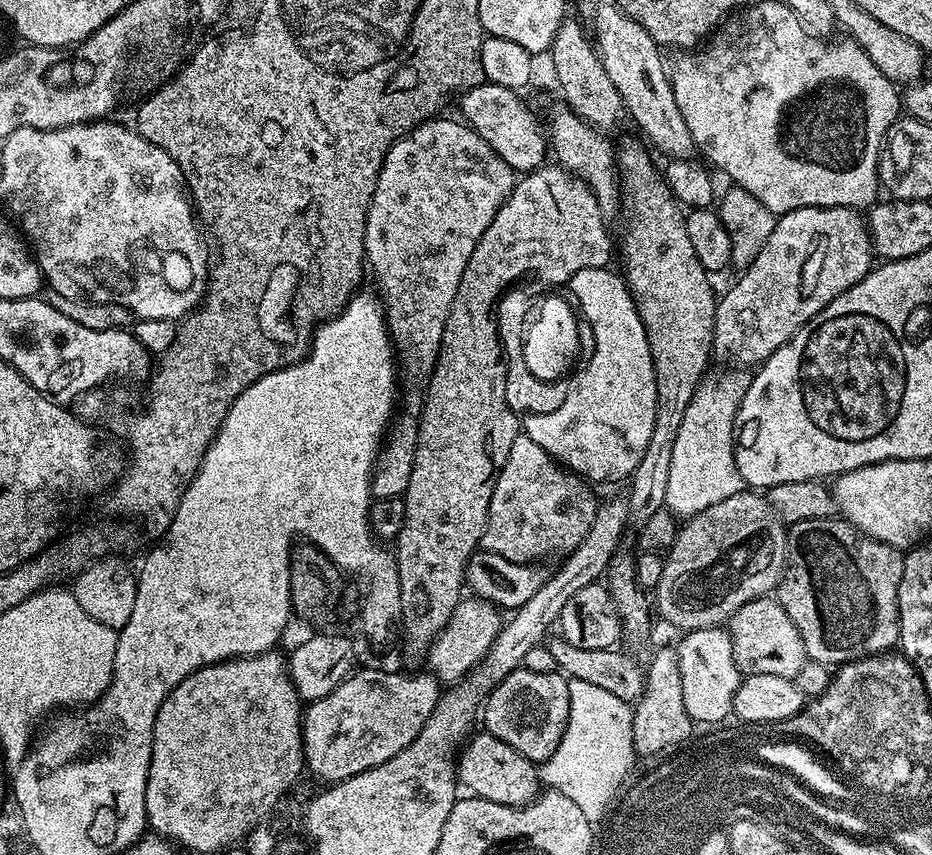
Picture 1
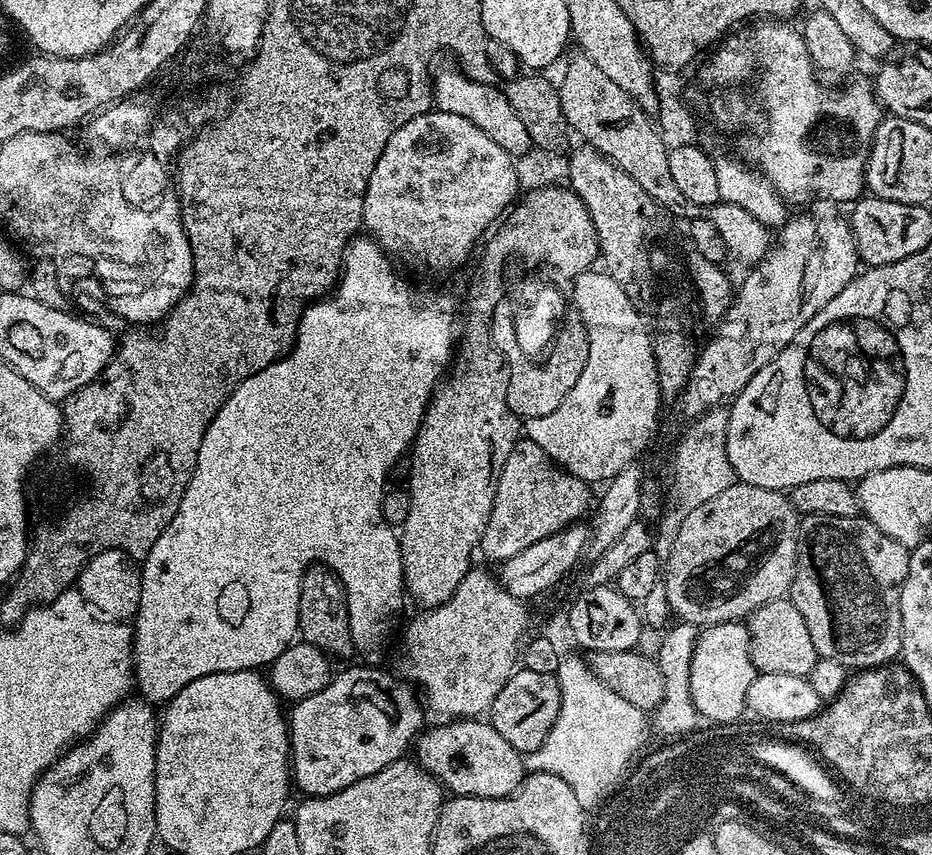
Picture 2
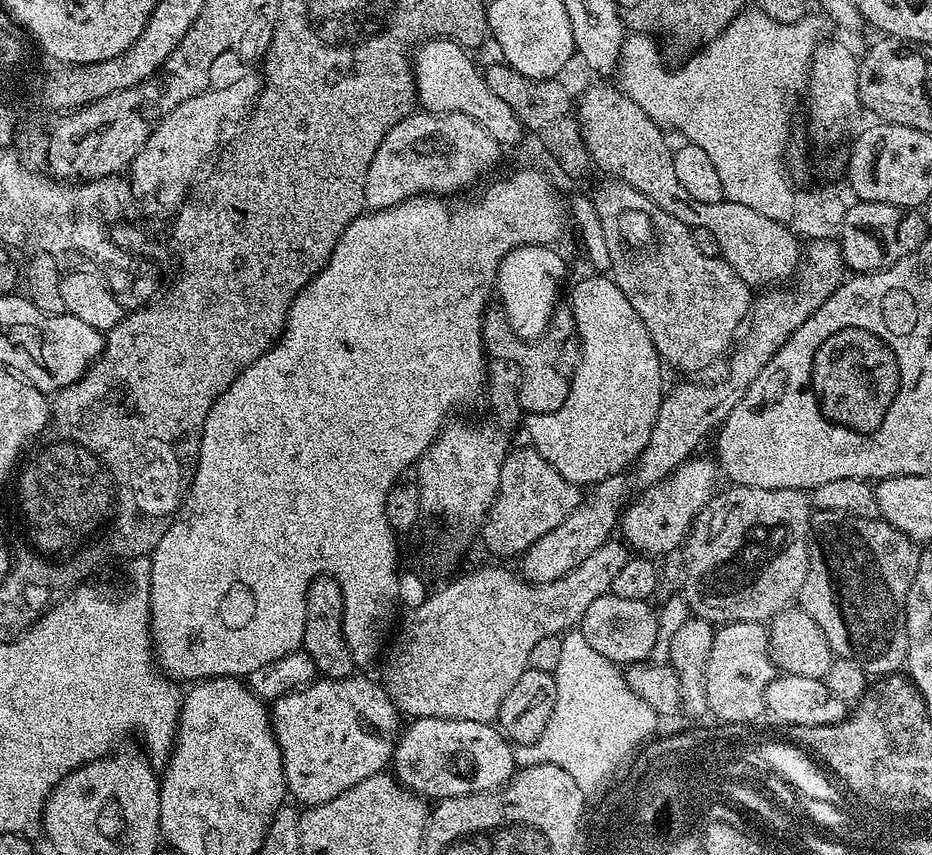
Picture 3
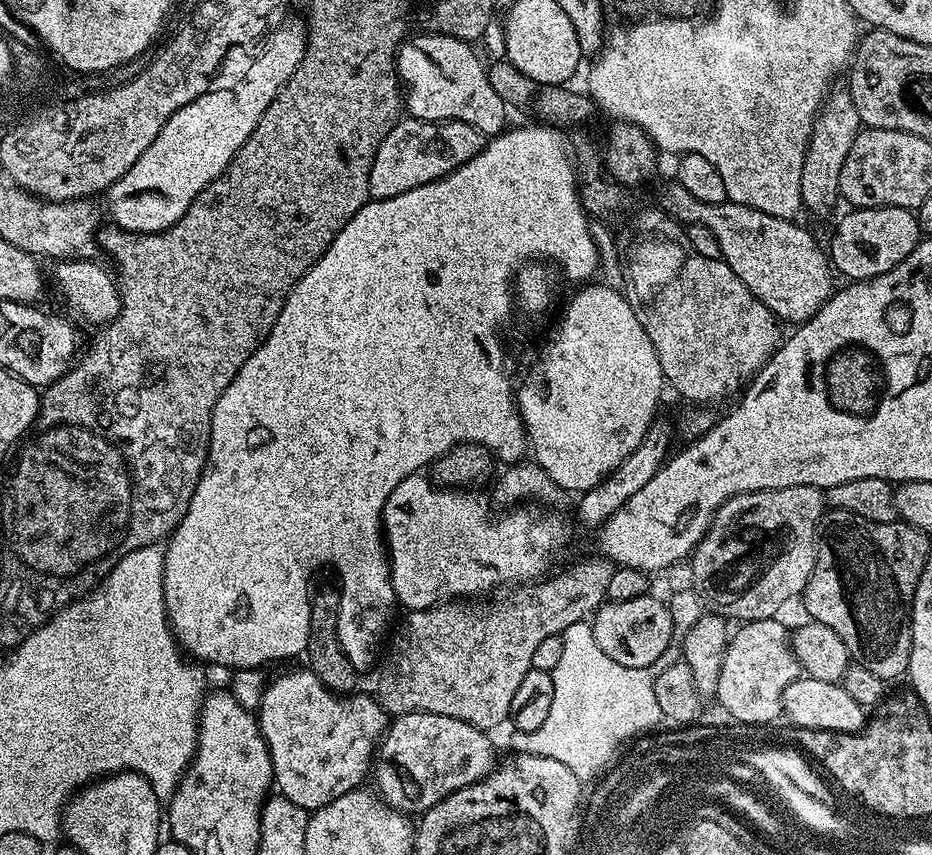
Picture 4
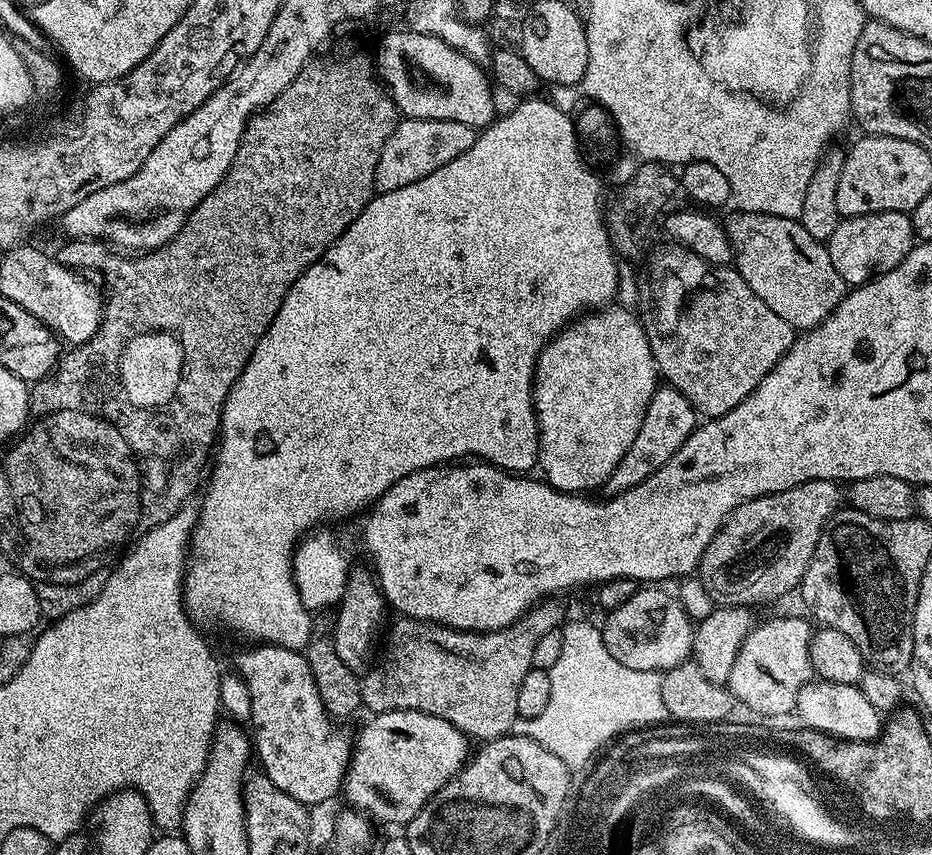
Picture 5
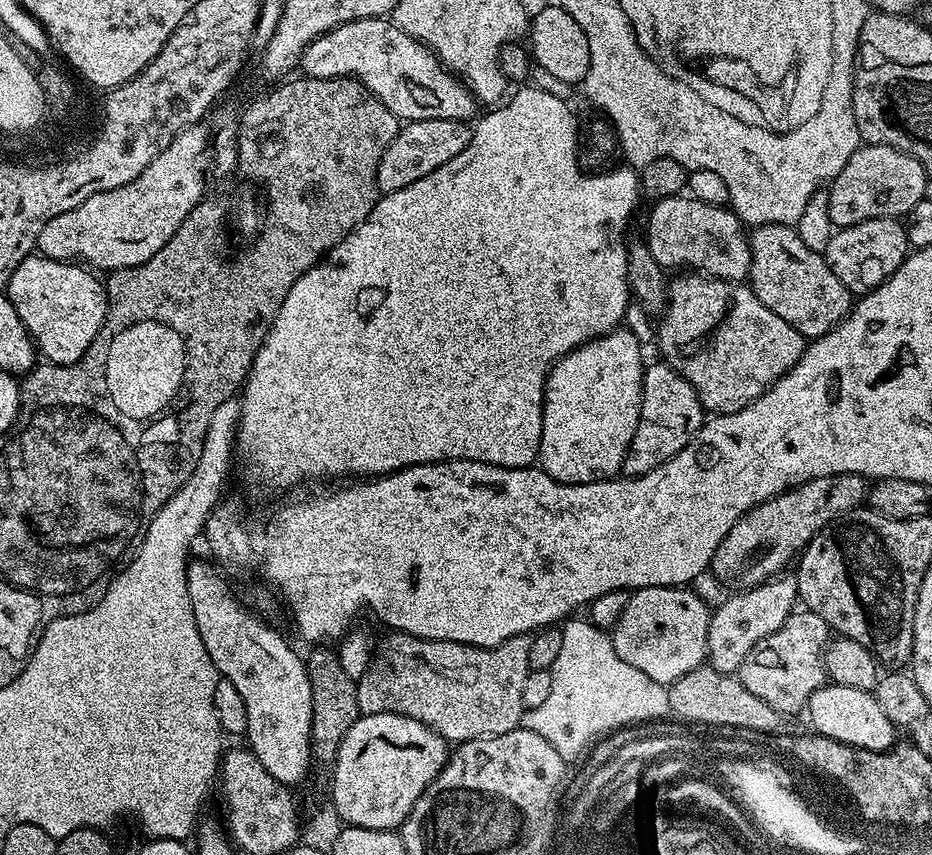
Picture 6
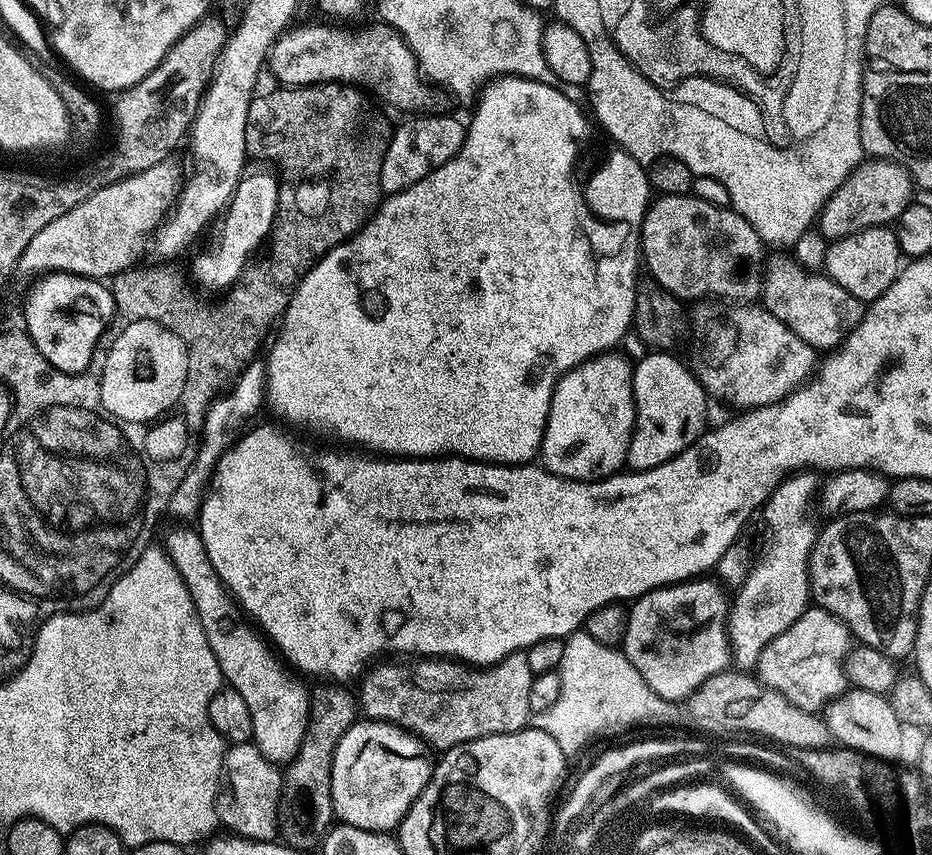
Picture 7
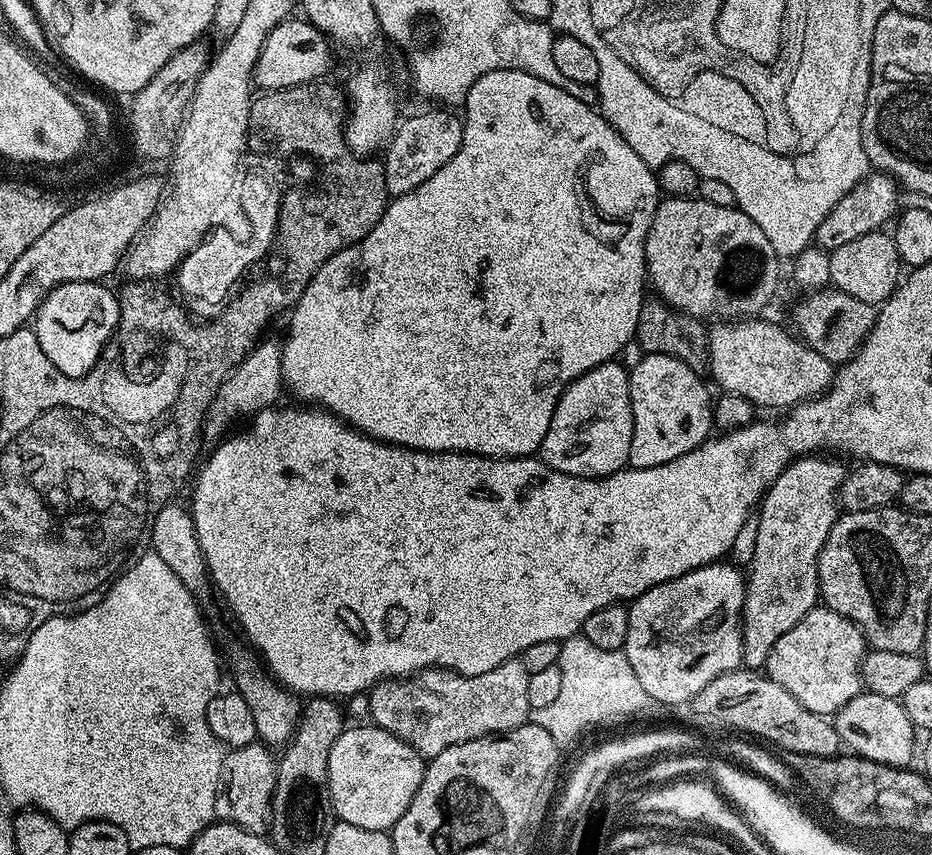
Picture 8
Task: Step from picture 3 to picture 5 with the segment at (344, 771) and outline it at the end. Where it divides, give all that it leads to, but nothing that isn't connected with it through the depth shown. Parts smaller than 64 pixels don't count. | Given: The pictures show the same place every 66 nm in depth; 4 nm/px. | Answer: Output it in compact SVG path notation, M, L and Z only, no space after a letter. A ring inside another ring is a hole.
M257 643L248 646L236 660L235 671L245 680L250 692L250 739L254 745L254 756L262 767L263 775L298 802L306 806L320 804L332 795L339 793L344 787L344 778L348 774L348 764L352 761L354 747L350 736L332 728L333 721L328 711L322 706L322 698L318 694L318 686L314 686L314 674L310 674L310 666L306 662L303 651L295 652L277 644Z

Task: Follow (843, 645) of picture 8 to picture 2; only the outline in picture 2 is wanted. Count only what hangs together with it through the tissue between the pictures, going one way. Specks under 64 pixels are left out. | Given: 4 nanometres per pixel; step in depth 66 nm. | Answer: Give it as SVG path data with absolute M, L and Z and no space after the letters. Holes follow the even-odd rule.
M731 620L730 622L722 622L721 624L709 624L703 629L696 637L696 645L692 647L692 661L690 662L690 686L689 692L692 695L692 702L695 711L701 716L704 715L705 721L715 724L732 724L741 719L742 714L745 715L746 709L748 707L748 691L750 686L754 682L754 678L757 675L756 667L752 661L752 647L750 646L750 634L748 633L748 625L744 622L737 622Z

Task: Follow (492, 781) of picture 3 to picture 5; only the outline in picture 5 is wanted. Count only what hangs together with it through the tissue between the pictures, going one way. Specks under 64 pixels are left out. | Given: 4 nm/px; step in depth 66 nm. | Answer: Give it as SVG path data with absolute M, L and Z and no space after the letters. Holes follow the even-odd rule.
M394 710L377 712L372 721L354 736L352 761L348 764L348 774L344 778L342 796L349 800L351 807L361 814L367 814L373 821L384 824L407 825L408 821L426 806L426 802L442 786L449 784L464 769L470 759L469 737L460 732L450 722L434 718L418 710Z

